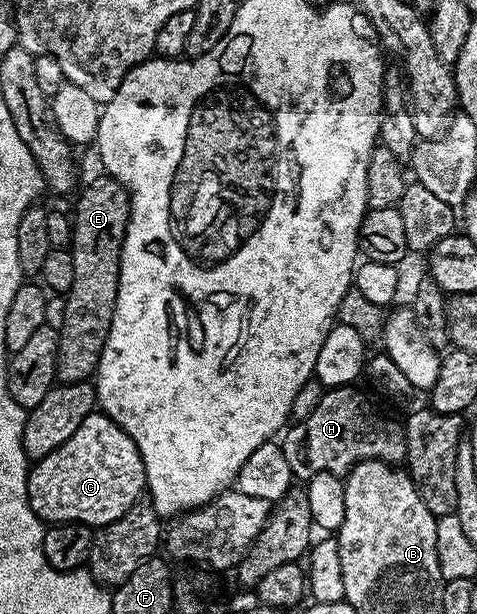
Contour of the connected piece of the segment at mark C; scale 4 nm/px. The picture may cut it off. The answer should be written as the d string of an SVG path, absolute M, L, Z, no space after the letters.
M101 410L90 412L88 418L76 426L76 434L72 434L64 446L52 450L52 454L43 460L33 461L26 473L28 502L38 519L47 525L80 522L95 530L103 528L106 524L116 522L116 518L128 514L131 506L139 503L146 491L146 471L136 442L132 442L126 431Z

